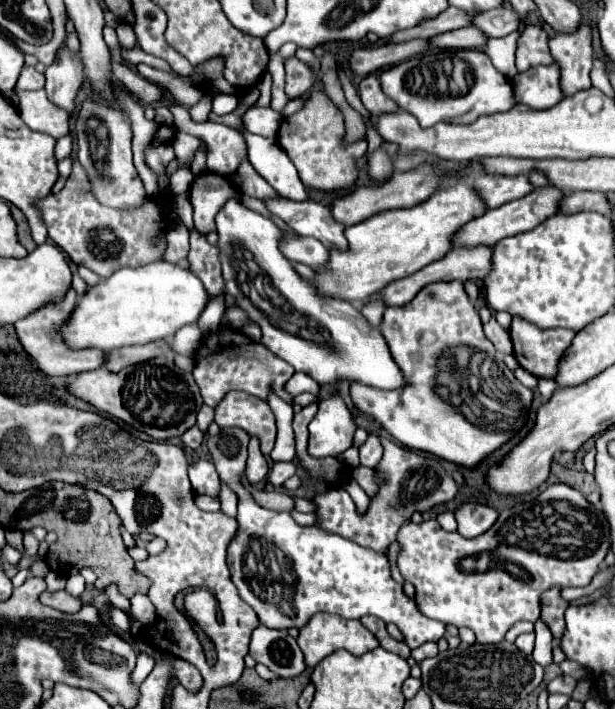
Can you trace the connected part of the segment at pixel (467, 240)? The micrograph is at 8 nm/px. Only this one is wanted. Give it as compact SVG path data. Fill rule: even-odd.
M543 187L543 189L535 189L531 191L529 195L521 197L521 199L515 199L511 203L505 203L501 207L495 207L495 209L487 209L481 217L475 217L471 219L469 223L465 223L453 237L453 247L491 247L495 245L499 239L505 239L505 237L511 237L511 235L519 235L519 233L525 233L525 231L531 231L533 227L537 227L539 223L543 223L549 215L555 215L557 213L557 207L559 207L559 201L561 201L563 193L557 189L557 187Z

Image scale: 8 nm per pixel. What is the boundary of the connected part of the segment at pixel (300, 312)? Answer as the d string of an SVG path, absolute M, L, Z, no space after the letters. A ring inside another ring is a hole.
M231 197L217 213L215 223L225 289L259 323L263 331L261 343L273 355L285 359L295 371L307 373L321 385L333 385L341 379L355 379L379 389L397 389L403 385L403 375L391 359L381 331L373 329L351 303L317 295L295 273L291 261L279 251L279 227L271 219L243 207L237 197Z

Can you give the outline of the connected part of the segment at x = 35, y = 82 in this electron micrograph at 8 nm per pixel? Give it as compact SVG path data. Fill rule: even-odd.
M25 67L21 71L21 77L17 81L17 87L19 89L29 89L29 91L35 91L35 89L43 89L45 87L45 75L35 71L35 67Z

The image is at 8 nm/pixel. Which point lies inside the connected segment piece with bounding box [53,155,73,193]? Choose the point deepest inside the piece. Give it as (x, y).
(65, 164)

